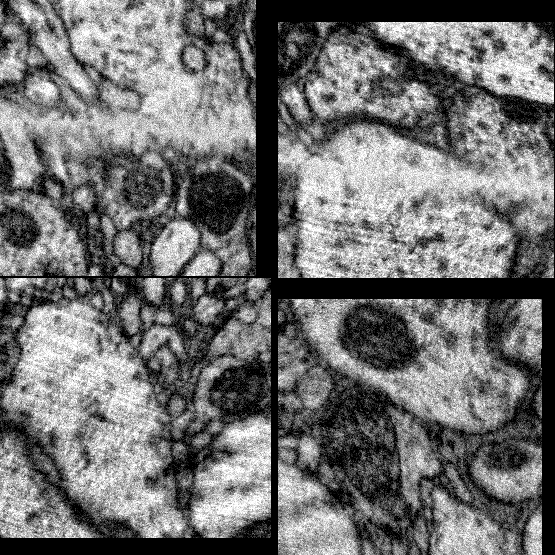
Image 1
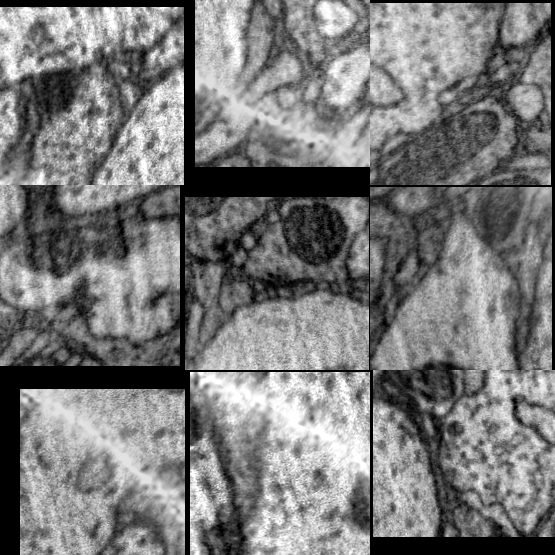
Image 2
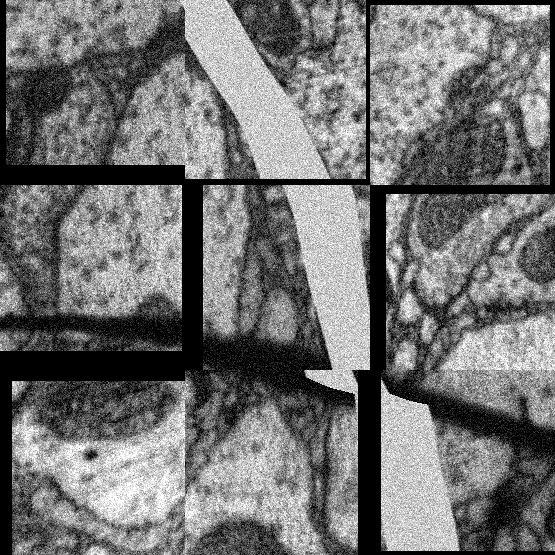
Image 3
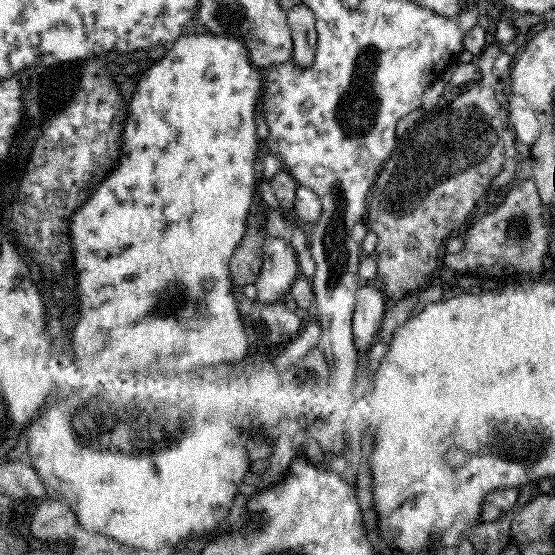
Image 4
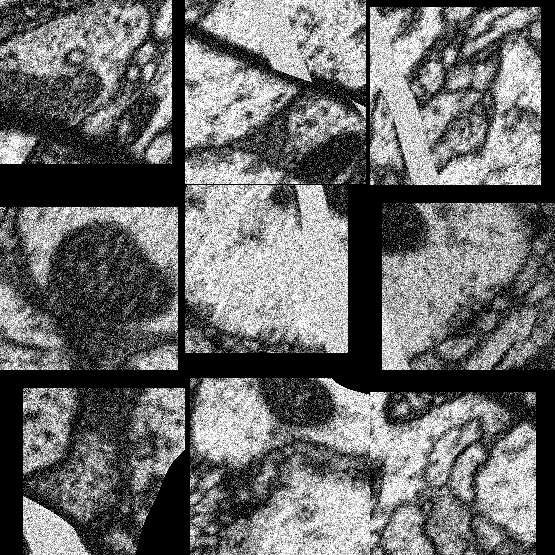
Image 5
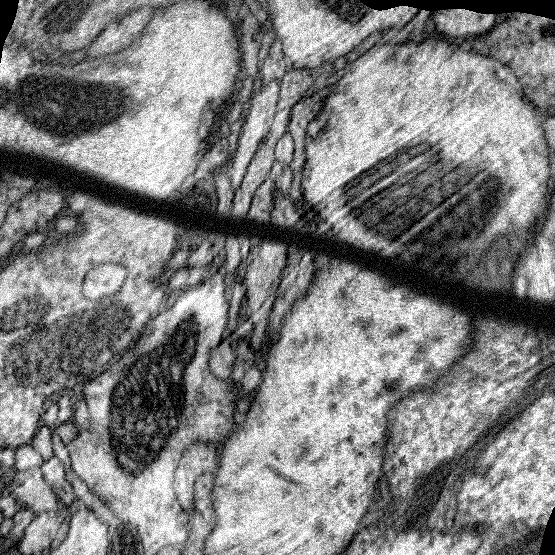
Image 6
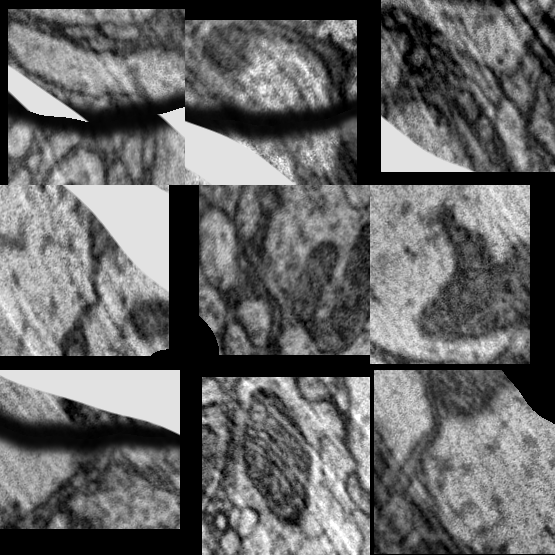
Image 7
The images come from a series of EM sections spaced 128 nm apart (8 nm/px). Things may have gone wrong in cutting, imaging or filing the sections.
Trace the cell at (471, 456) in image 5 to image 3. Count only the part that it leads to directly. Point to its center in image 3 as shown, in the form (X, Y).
(276, 21)

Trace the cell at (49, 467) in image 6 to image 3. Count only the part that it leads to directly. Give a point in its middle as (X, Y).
(510, 47)

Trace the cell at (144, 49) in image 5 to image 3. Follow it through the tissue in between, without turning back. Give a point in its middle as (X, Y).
(409, 310)

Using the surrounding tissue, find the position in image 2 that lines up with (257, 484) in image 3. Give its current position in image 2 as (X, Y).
(463, 332)

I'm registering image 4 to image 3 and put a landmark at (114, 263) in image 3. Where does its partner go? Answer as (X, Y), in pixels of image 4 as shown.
(126, 250)

